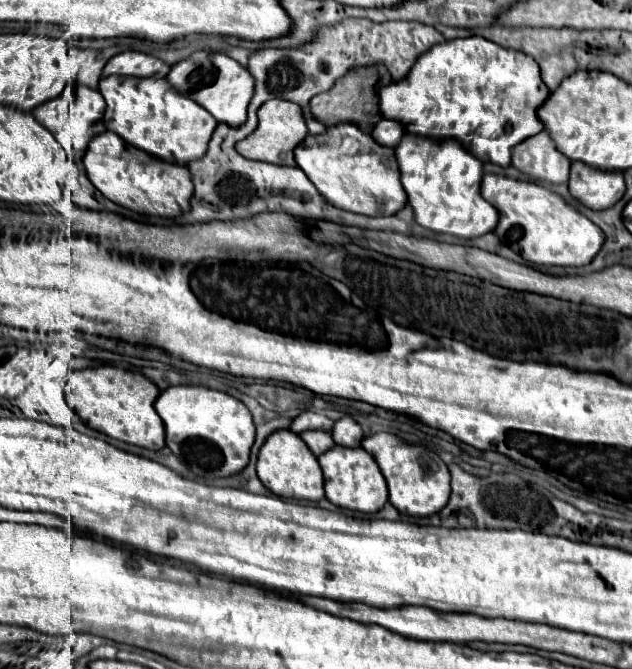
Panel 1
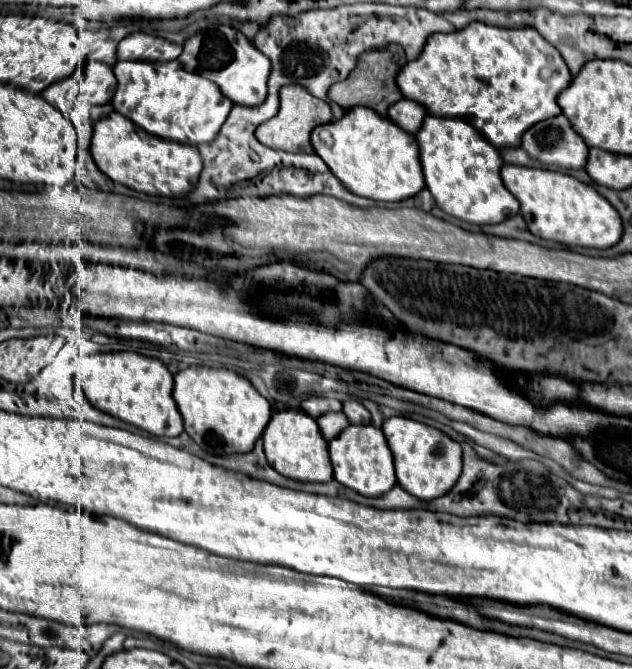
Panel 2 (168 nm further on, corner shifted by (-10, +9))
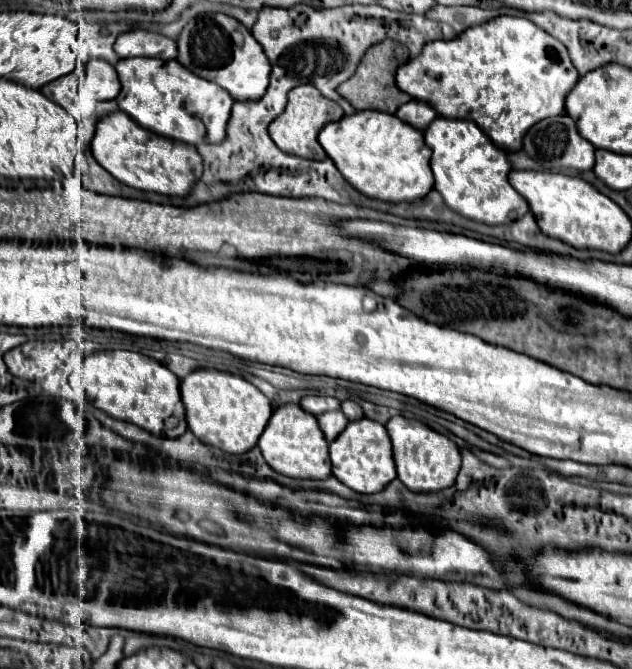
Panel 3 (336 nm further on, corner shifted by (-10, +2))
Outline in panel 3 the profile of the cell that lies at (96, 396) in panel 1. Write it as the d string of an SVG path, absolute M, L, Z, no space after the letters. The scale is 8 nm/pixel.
M97 351L85 359L87 401L113 419L133 423L157 437L179 437L187 431L179 379L159 361L133 351Z

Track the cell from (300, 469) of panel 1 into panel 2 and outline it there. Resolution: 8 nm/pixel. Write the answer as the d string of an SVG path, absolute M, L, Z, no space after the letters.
M289 408L275 412L269 420L265 432L263 432L263 446L265 456L279 474L301 480L301 482L329 482L333 480L333 468L329 462L327 452L327 440L323 438L317 420L311 416L305 416L301 408Z

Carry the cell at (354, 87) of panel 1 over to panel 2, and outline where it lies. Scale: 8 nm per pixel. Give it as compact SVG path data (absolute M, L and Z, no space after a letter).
M389 44L381 50L369 50L363 52L359 56L359 62L355 66L355 70L347 76L347 80L337 82L331 86L329 90L329 98L333 102L337 102L341 108L353 108L353 106L367 106L377 110L381 116L387 114L389 106L393 106L395 102L399 102L403 98L401 90L397 88L397 72L399 68L403 68L403 64L407 64L405 52L399 44Z

